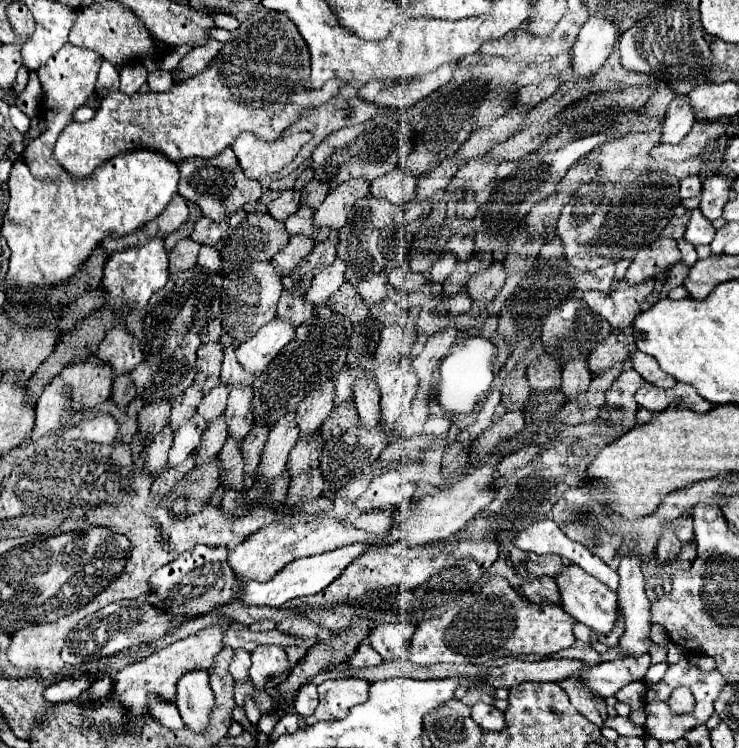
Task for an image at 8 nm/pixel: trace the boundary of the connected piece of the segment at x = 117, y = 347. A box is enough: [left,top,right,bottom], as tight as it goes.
[97,326,143,376]

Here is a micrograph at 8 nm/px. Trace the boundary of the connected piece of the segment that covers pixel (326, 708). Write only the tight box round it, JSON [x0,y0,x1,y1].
[305,678,369,722]

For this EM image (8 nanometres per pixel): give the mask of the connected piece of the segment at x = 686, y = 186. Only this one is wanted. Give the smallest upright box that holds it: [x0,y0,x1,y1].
[681,176,701,198]

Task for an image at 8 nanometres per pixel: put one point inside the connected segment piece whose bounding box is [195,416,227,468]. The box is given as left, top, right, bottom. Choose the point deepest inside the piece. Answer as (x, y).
(214, 437)

